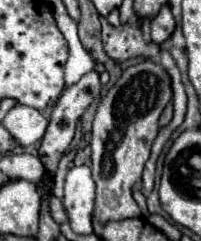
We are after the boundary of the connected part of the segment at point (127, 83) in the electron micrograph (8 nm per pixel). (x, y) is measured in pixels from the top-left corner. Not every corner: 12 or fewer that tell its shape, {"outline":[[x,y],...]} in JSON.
{"outline":[[128,66],[92,122],[100,224],[140,218],[140,180],[166,70]]}

